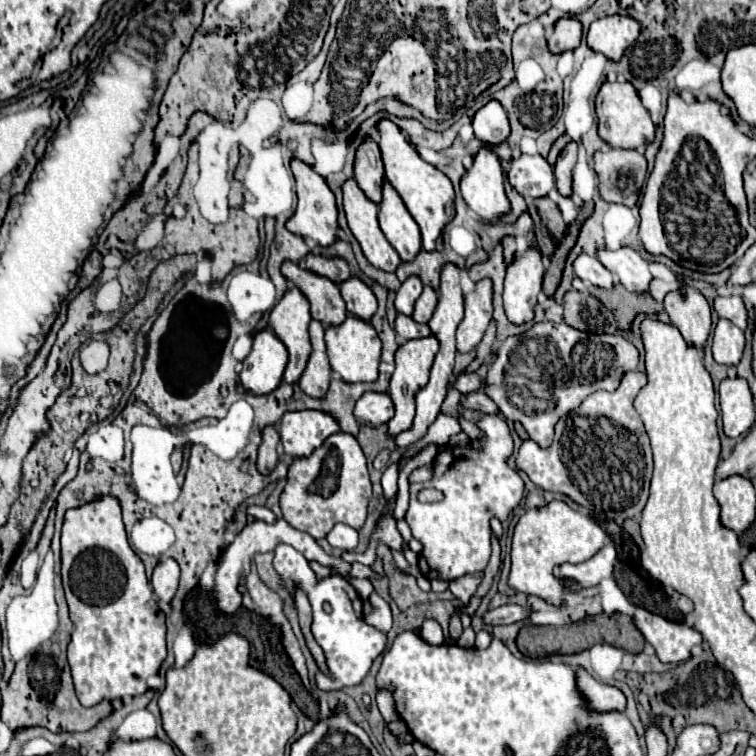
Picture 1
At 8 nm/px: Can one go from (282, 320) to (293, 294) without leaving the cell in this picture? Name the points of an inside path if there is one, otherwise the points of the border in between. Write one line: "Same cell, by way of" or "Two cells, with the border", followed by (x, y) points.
Same cell, by way of (292, 308)

